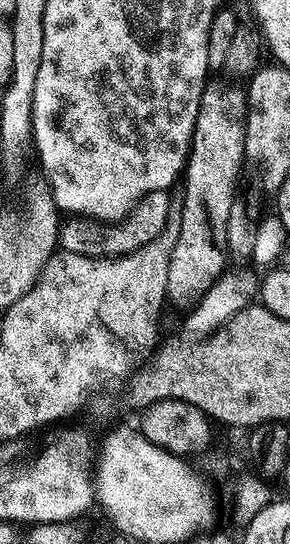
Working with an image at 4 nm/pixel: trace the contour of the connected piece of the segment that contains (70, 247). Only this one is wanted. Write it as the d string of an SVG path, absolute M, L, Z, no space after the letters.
M163 189L150 191L133 206L123 220L115 223L105 223L81 215L69 216L60 226L59 248L66 253L77 253L87 257L121 257L138 251L143 245L153 241L164 229L164 224L170 216L168 196Z

